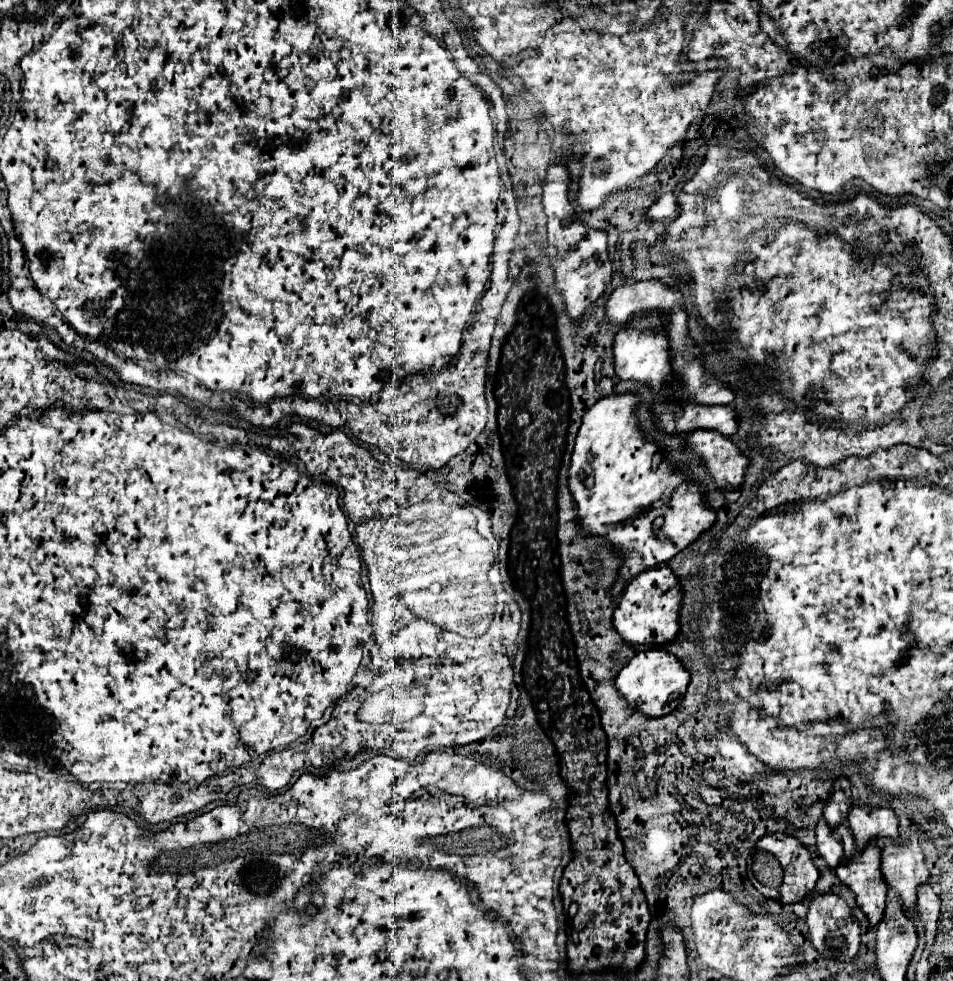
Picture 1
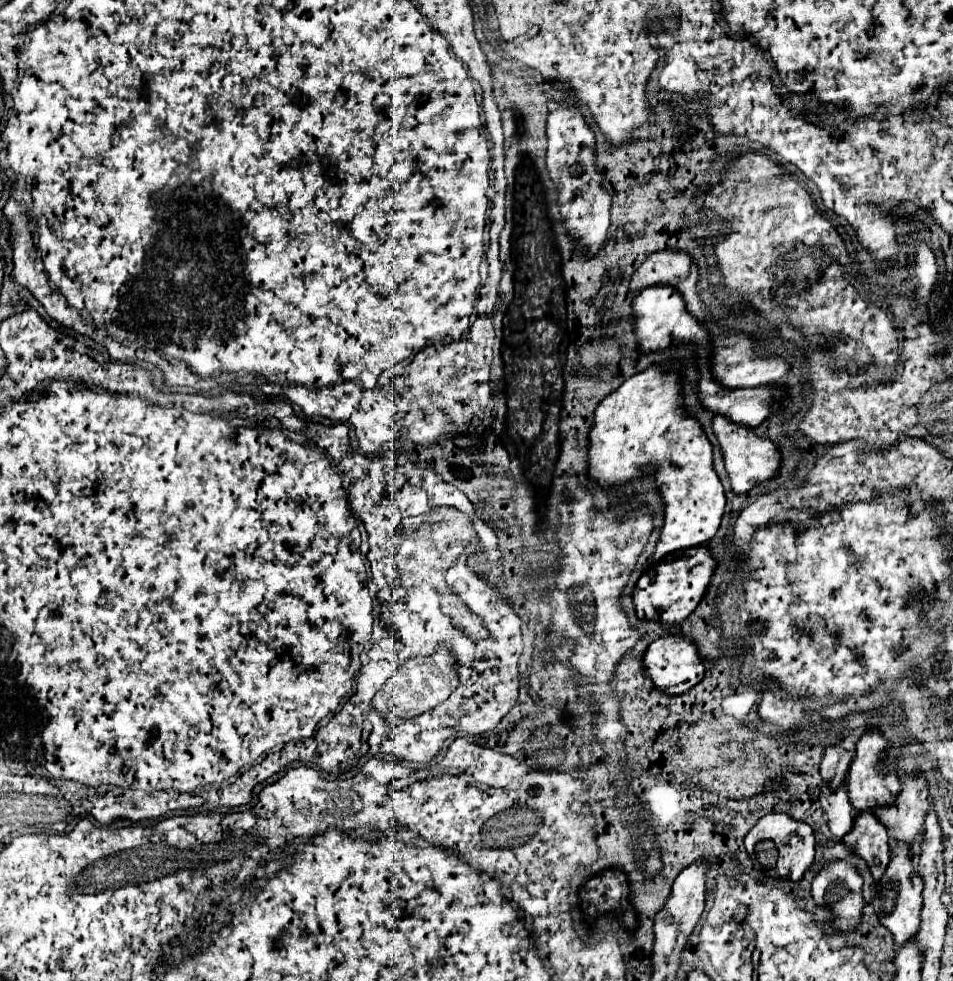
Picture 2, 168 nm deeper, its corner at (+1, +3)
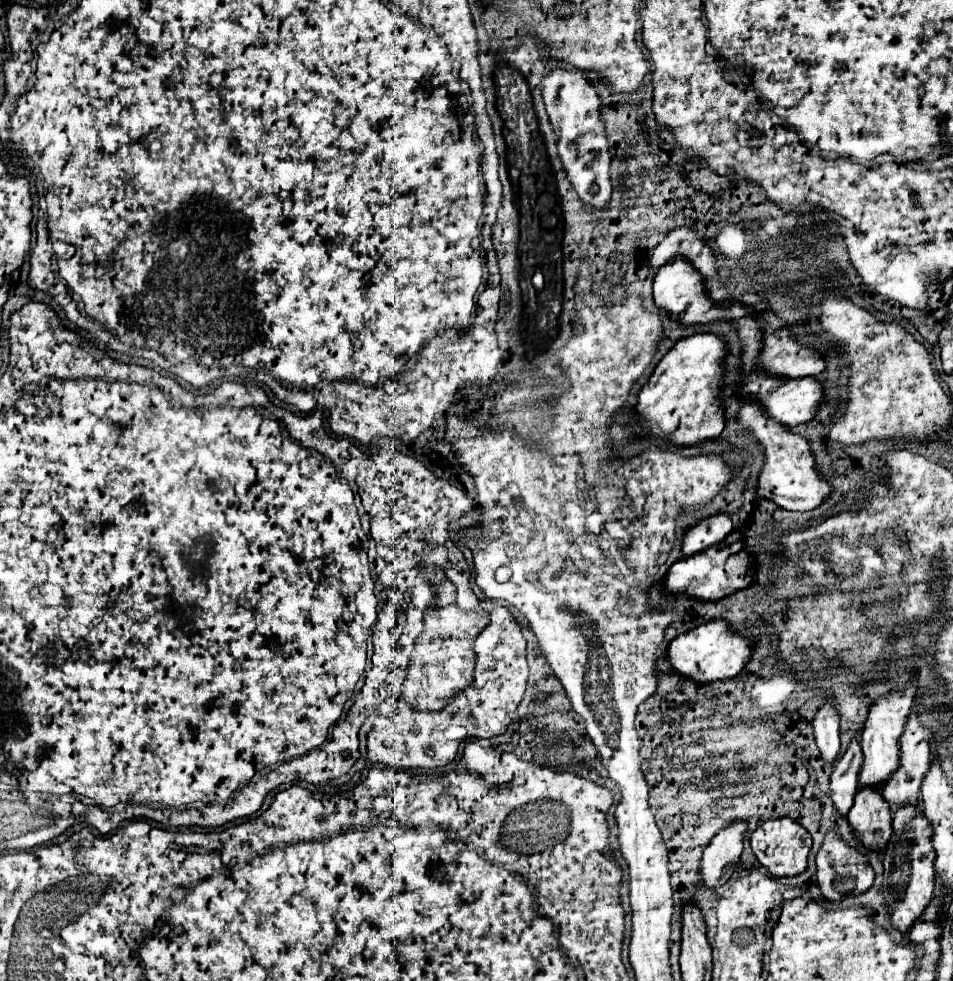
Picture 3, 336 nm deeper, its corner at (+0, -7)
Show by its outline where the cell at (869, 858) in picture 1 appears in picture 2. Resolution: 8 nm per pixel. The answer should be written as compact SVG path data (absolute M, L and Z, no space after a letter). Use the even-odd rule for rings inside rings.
M874 813L854 817L854 829L850 829L842 841L848 849L854 849L864 861L868 861L874 881L880 881L890 861L890 843L886 827L874 817Z

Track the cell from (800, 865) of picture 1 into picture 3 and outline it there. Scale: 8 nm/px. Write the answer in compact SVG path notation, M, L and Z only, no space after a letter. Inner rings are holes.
M771 819L759 825L751 833L751 849L757 861L773 875L773 877L795 877L807 869L807 855L811 851L811 835L793 819Z

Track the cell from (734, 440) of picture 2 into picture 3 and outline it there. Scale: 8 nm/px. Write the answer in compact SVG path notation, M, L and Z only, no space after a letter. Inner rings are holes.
M755 403L741 405L737 423L745 433L753 435L765 451L765 461L757 479L759 497L767 497L787 511L811 511L823 503L823 499L831 493L831 487L823 479L819 479L813 455L803 437L791 433L787 427L779 427L779 423L771 423L771 419L765 419L763 411L759 411Z

